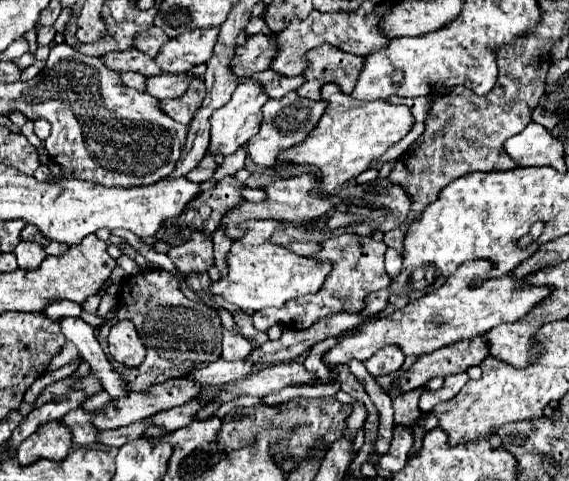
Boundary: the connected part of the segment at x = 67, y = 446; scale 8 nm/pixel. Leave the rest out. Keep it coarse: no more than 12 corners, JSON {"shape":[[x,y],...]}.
{"shape":[[60,419],[40,425],[16,459],[60,461],[70,453],[72,431]]}

